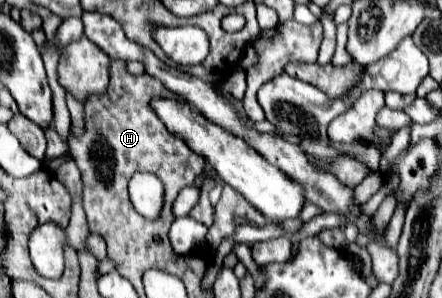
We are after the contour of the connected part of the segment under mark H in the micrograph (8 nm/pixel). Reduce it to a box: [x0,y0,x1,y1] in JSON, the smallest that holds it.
[68,61,206,241]

